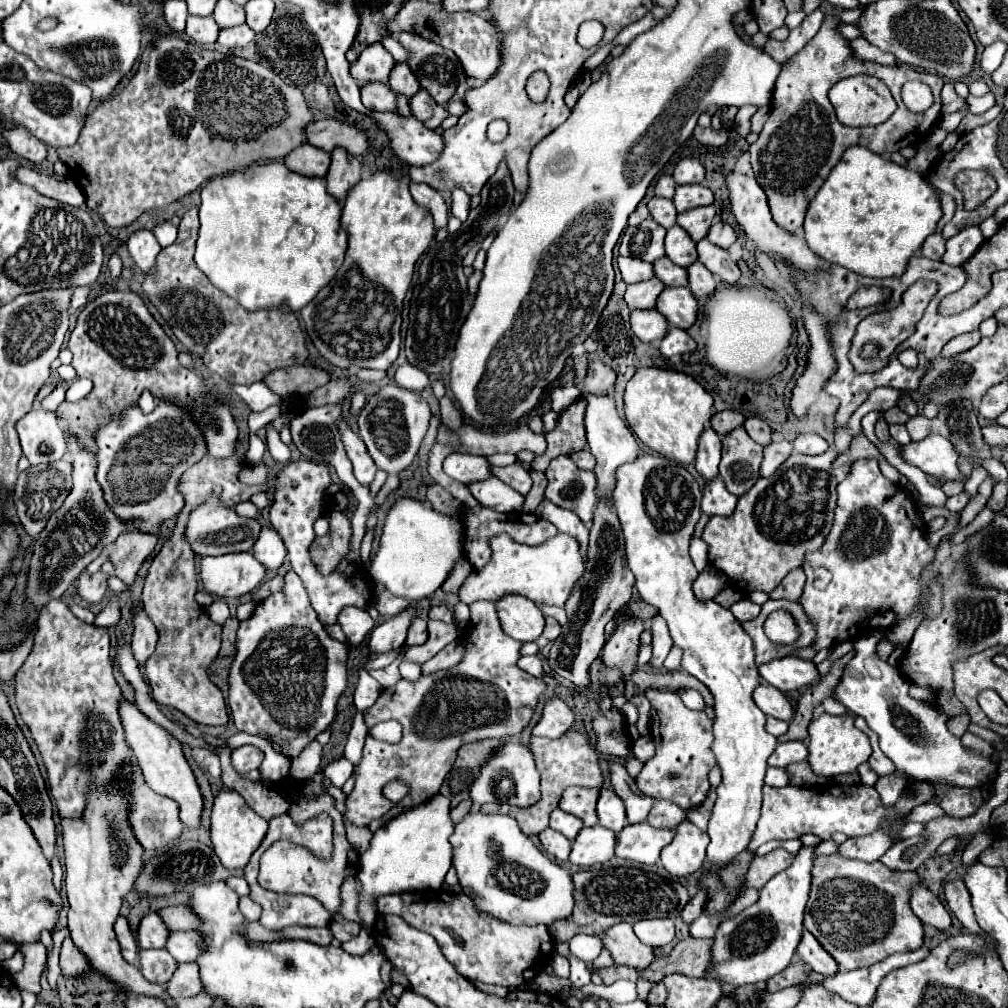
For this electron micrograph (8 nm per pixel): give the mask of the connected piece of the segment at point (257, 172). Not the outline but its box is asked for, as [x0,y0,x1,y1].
[197,162,347,312]

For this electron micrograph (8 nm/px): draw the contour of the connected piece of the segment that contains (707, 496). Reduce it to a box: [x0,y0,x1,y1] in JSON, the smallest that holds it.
[701,476,737,516]

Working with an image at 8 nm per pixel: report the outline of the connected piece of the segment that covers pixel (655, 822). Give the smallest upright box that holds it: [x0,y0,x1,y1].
[647,802,685,830]

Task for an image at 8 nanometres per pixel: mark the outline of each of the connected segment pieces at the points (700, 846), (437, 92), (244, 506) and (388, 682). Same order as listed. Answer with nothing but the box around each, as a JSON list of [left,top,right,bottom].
[[661,820,709,876],[399,32,465,106],[235,502,261,520],[371,646,407,686]]

